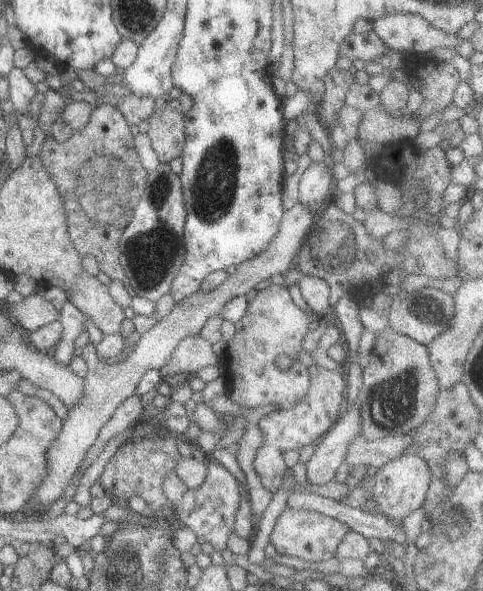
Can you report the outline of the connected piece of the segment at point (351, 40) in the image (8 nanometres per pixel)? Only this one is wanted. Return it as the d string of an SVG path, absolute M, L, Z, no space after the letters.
M373 32L348 33L339 42L339 55L352 60L373 62L387 51L387 46Z

